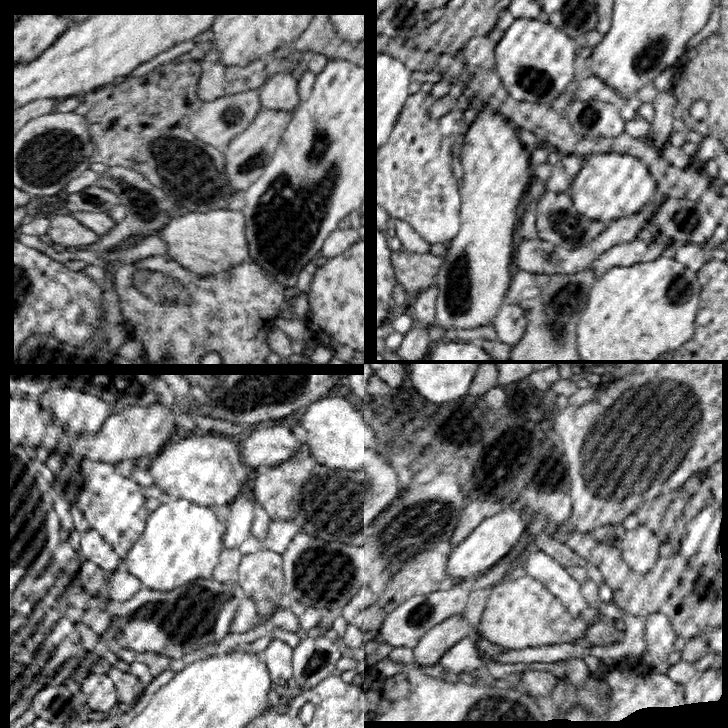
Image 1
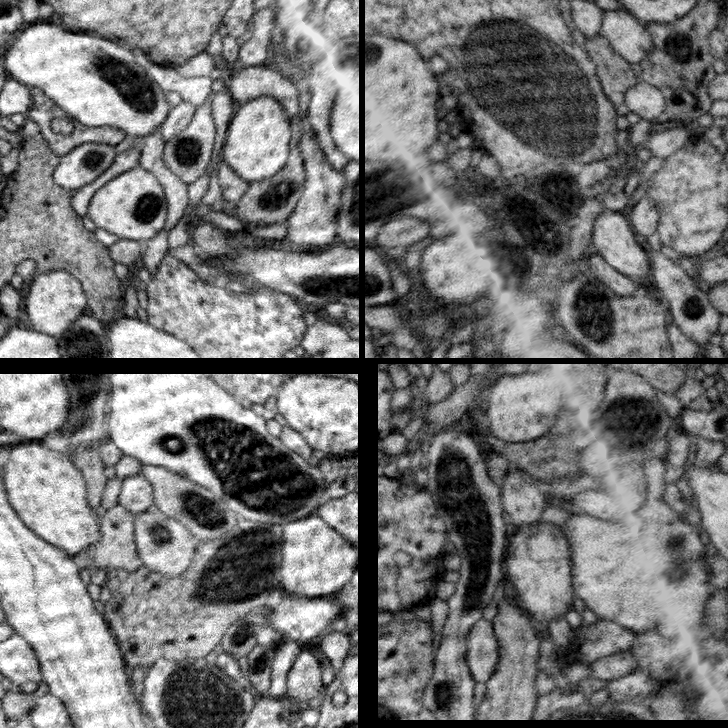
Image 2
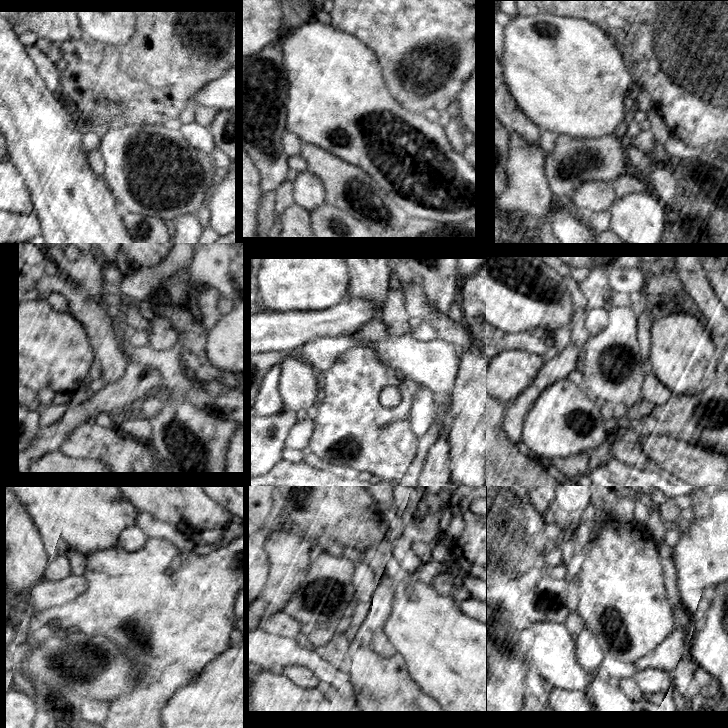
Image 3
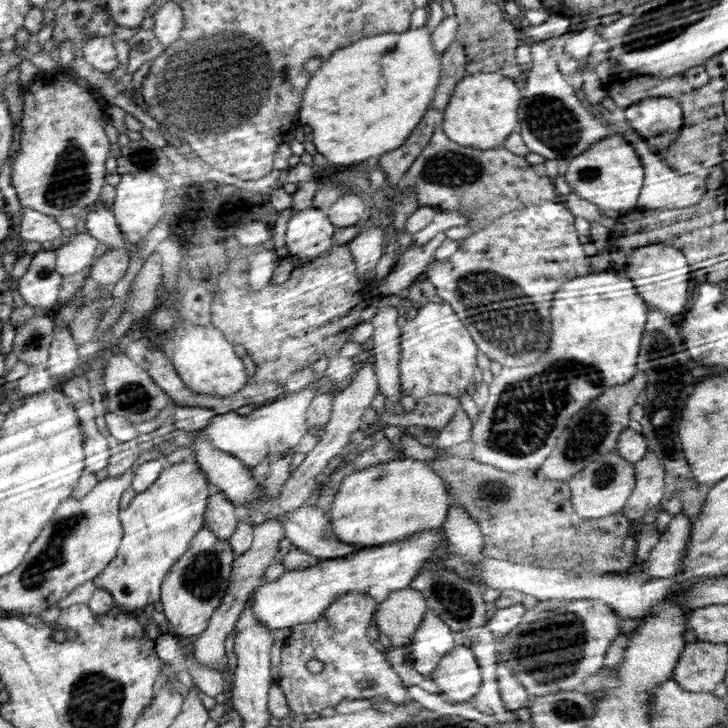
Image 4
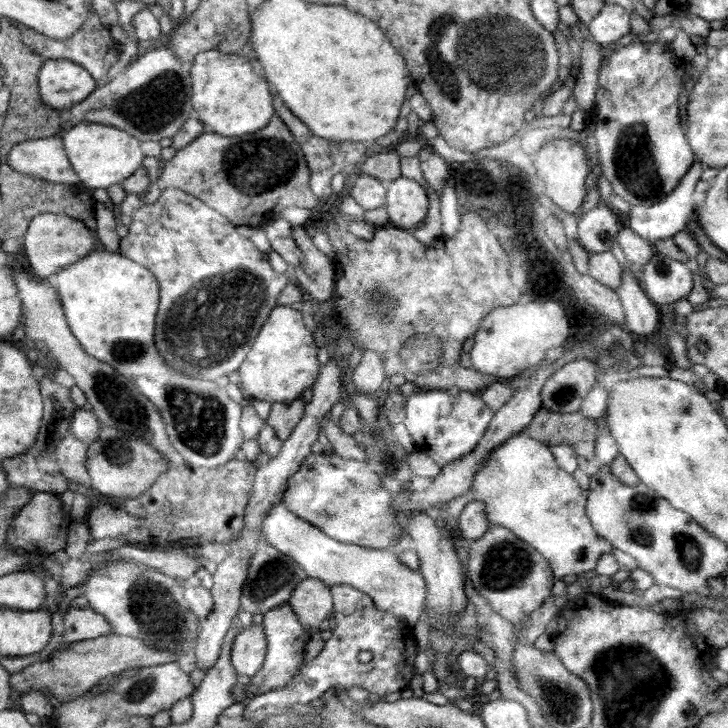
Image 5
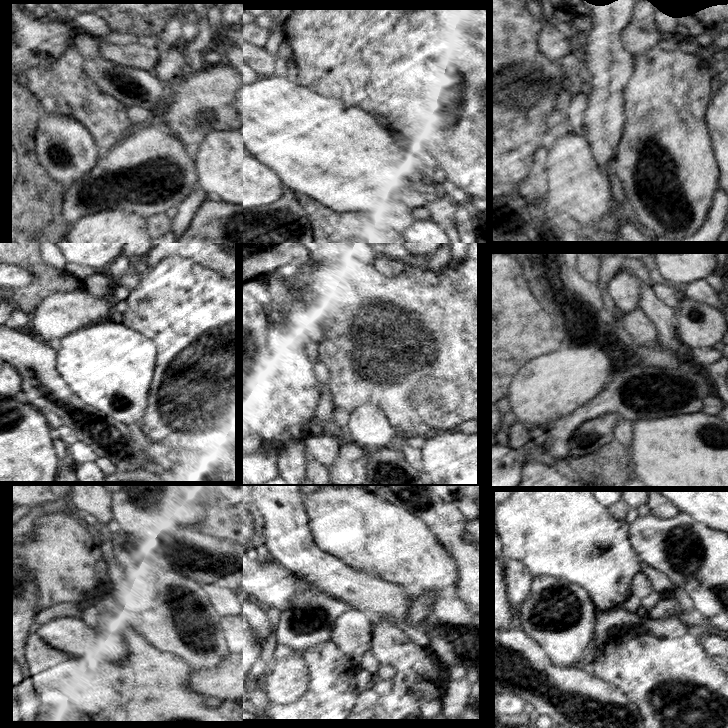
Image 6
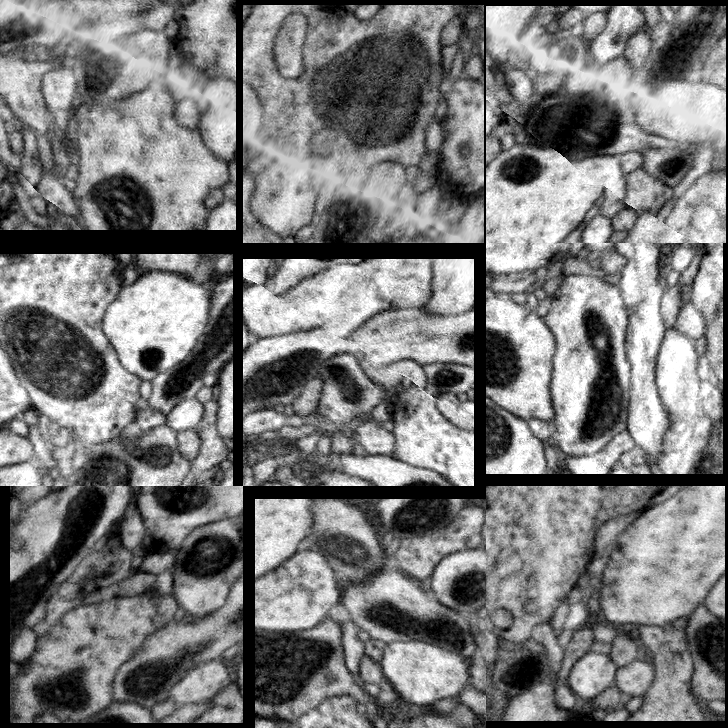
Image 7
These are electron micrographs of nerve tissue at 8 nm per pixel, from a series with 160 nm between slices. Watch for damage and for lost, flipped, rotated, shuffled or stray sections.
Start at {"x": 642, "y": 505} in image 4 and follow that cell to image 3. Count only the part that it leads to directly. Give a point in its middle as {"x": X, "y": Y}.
{"x": 57, "y": 20}

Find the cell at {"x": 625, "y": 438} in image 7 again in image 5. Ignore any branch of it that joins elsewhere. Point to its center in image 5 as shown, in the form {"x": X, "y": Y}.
{"x": 662, "y": 221}

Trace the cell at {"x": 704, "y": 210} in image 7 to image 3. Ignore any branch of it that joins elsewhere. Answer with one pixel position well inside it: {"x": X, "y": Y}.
{"x": 89, "y": 512}

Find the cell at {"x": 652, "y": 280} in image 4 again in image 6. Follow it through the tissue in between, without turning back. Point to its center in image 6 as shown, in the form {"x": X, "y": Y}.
{"x": 63, "y": 313}

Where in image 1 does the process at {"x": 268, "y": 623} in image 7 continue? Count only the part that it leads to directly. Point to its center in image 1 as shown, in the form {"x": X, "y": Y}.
{"x": 610, "y": 186}

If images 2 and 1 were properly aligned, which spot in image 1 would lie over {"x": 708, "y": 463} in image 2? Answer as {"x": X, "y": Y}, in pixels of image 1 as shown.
{"x": 284, "y": 645}

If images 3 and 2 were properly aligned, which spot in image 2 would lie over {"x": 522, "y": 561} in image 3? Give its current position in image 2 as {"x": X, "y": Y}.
{"x": 585, "y": 144}

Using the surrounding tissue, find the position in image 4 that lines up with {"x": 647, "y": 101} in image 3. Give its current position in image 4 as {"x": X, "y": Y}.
{"x": 284, "y": 132}

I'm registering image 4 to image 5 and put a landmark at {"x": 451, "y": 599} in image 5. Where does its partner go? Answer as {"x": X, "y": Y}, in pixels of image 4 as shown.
{"x": 247, "y": 617}

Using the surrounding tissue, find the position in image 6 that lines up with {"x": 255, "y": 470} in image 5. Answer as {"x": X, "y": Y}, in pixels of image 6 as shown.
{"x": 270, "y": 501}

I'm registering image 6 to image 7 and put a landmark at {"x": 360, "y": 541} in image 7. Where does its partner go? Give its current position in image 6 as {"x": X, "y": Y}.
{"x": 169, "y": 112}

